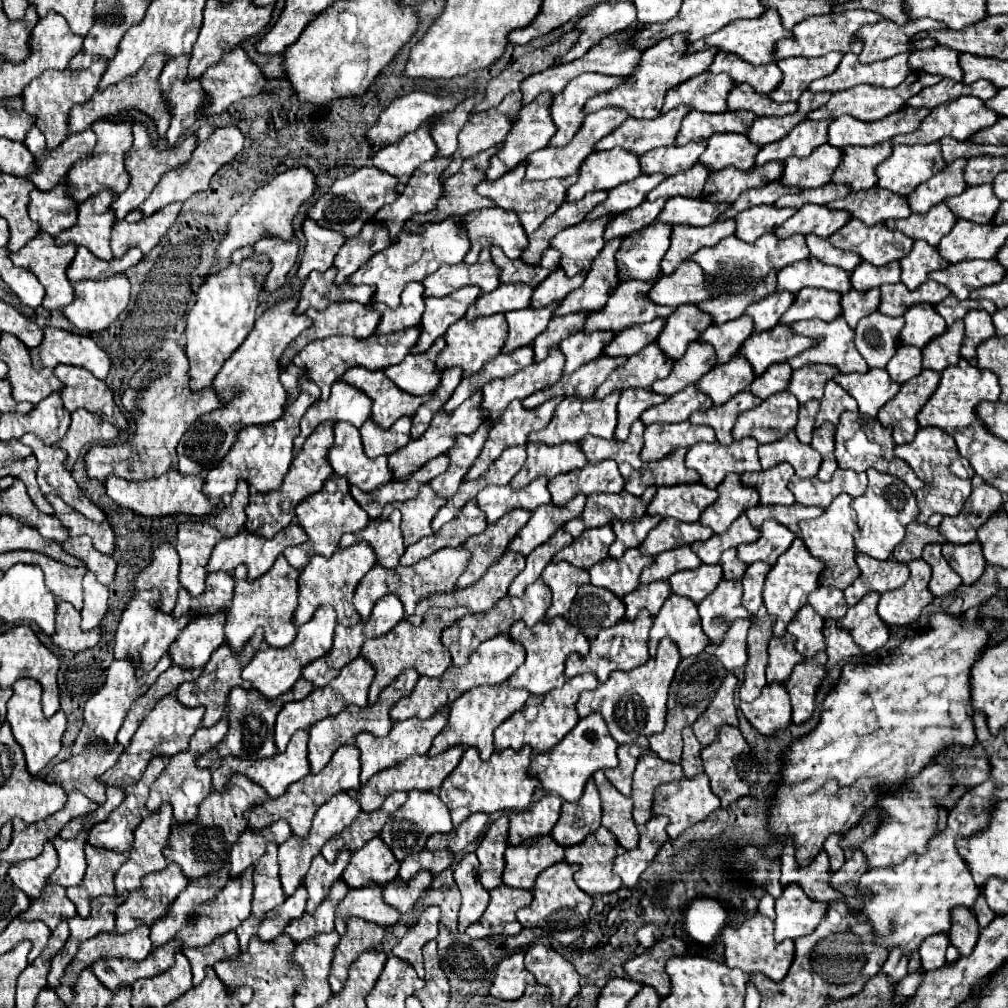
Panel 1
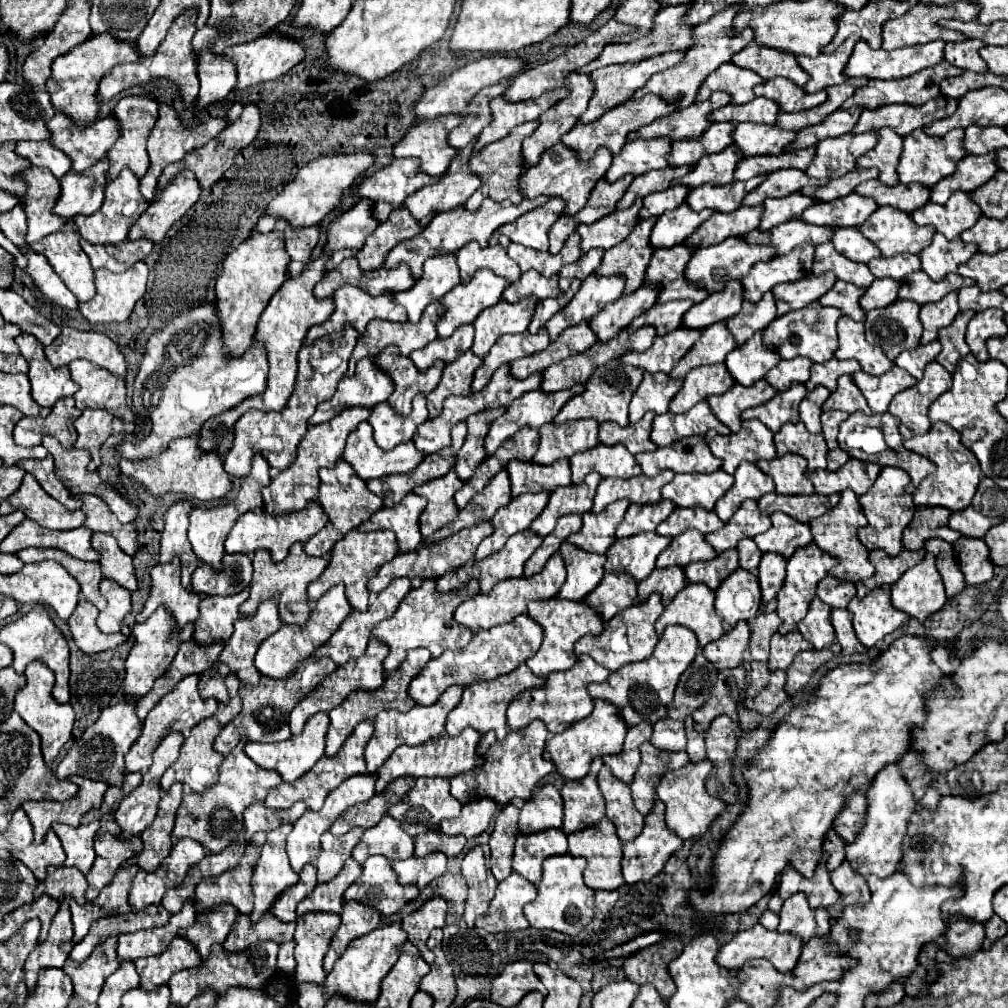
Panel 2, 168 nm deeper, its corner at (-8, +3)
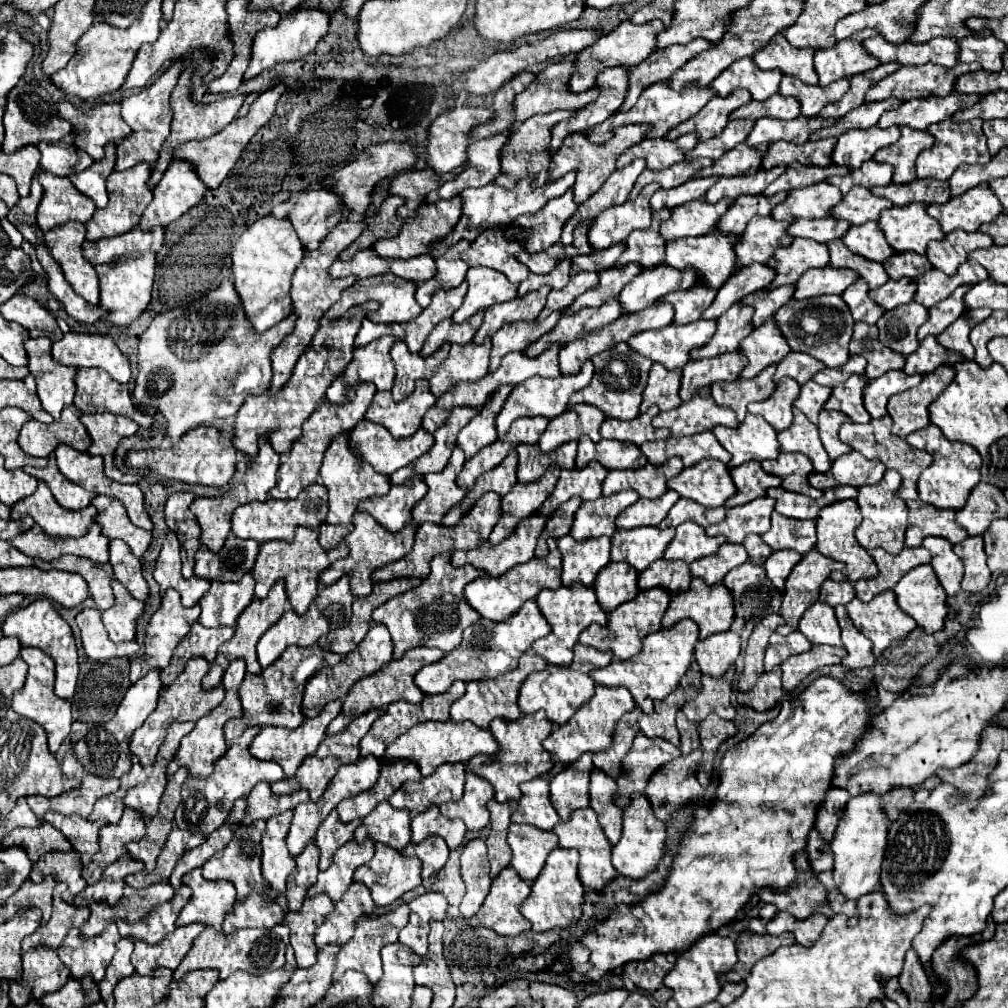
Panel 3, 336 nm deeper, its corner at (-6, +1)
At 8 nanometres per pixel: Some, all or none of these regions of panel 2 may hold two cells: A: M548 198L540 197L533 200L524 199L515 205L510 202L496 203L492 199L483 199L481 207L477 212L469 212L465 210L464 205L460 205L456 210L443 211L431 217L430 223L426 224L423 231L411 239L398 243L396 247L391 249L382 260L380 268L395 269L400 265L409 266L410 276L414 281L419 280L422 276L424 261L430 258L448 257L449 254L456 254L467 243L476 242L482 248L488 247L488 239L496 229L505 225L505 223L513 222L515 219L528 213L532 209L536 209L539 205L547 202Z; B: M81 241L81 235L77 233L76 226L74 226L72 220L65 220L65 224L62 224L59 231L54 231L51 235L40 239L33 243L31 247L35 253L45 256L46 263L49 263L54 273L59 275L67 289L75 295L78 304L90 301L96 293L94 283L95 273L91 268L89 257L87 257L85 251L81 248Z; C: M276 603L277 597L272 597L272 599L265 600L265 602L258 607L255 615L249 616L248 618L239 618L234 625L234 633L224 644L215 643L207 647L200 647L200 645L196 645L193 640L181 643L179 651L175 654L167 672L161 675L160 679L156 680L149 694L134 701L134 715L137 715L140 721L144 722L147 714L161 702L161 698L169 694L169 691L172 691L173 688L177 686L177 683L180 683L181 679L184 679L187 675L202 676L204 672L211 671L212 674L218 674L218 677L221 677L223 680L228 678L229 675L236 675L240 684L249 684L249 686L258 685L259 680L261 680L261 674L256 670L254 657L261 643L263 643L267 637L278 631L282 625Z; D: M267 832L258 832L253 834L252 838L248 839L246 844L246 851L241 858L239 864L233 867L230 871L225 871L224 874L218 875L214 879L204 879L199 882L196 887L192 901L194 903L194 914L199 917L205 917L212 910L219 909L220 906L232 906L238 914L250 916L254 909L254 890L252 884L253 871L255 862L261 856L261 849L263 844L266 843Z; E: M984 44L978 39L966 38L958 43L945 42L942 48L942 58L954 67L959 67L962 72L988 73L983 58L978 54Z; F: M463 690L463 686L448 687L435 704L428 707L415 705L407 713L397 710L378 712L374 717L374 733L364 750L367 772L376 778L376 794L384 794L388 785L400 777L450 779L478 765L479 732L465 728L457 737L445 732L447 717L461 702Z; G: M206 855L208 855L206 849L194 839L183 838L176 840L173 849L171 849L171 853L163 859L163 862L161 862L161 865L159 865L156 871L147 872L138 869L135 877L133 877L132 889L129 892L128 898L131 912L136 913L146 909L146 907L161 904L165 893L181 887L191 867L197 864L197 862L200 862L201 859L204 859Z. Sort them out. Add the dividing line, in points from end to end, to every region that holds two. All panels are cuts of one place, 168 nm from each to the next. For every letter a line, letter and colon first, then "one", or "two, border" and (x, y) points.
A: one
B: one
C: two, border (224, 644), (218, 657), (211, 670)
D: one
E: one
F: two, border (445, 734), (420, 744), (401, 744), (376, 770), (375, 774)
G: one

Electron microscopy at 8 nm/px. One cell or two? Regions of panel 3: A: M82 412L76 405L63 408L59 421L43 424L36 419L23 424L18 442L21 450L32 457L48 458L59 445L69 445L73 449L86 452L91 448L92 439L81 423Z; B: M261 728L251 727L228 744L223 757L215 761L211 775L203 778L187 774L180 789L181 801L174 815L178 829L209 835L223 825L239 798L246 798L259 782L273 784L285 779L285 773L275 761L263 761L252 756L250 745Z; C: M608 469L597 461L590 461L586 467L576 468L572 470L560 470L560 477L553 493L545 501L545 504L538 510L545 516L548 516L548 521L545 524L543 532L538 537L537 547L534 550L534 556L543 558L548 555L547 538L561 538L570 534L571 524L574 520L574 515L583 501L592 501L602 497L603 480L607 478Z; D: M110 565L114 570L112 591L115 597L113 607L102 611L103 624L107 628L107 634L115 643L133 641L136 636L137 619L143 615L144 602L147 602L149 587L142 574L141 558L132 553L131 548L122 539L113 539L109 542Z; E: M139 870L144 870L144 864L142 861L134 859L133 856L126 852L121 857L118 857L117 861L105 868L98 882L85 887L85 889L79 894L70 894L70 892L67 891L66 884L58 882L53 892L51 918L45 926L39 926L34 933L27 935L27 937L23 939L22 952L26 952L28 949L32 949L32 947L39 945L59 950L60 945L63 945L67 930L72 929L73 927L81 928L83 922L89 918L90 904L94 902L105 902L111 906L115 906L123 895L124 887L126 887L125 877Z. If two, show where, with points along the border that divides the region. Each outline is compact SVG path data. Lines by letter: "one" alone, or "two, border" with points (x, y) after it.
A: one
B: one
C: two, border (582, 501), (577, 495), (571, 496), (559, 504), (550, 513), (550, 516)
D: two, border (114, 578), (138, 600), (143, 602)
E: two, border (66, 890), (61, 895), (64, 899), (68, 902), (88, 907)

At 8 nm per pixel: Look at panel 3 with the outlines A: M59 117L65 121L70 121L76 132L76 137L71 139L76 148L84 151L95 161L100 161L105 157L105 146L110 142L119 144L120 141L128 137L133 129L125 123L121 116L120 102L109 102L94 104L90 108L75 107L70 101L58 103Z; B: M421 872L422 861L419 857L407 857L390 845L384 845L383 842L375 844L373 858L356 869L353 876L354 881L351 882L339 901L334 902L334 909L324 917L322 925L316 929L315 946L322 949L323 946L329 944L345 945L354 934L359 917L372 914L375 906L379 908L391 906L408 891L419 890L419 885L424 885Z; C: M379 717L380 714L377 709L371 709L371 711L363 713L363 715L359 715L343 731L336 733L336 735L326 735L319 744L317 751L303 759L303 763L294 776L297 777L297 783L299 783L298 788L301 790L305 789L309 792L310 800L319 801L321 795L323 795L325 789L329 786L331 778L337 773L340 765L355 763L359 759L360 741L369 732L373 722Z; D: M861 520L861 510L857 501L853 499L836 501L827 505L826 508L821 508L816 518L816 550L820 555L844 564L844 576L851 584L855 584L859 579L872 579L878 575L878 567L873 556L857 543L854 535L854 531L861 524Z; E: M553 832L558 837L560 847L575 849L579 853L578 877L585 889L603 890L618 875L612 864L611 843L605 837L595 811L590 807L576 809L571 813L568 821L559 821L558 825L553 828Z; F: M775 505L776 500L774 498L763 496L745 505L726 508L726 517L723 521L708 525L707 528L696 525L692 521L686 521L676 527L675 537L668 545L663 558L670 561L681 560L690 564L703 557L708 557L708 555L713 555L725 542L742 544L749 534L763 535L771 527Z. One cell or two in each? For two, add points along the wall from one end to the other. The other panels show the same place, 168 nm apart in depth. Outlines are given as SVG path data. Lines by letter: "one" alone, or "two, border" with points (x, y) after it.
A: one
B: two, border (354, 880), (360, 880), (367, 887), (375, 905)
C: one
D: one
E: one
F: two, border (706, 528), (705, 531), (711, 536), (722, 534), (727, 541)

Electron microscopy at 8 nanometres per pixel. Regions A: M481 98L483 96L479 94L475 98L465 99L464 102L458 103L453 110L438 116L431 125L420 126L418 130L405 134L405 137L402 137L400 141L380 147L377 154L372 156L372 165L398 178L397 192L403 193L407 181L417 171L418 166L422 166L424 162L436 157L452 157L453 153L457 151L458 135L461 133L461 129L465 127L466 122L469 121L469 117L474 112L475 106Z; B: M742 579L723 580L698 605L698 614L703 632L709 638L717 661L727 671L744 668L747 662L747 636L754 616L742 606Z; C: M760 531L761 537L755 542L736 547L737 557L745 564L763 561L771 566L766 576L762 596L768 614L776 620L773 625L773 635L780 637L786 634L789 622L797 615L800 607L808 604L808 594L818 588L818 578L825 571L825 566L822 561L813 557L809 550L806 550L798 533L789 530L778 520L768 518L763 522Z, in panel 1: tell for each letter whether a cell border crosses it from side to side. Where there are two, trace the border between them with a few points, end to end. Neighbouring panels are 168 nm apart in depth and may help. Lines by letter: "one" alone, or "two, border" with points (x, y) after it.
A: two, border (431, 125), (429, 127), (430, 137), (436, 146), (438, 156)
B: two, border (751, 619), (737, 617), (714, 647)
C: two, border (798, 537), (776, 560), (772, 567)

